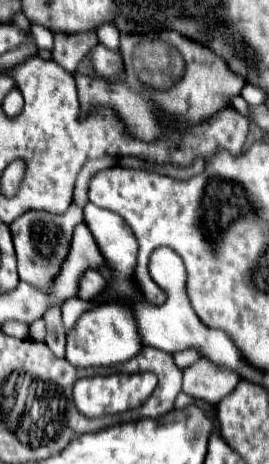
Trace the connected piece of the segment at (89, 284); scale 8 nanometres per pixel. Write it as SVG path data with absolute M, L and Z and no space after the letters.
M87 270L81 278L79 278L79 290L77 296L81 300L91 300L95 294L99 294L105 288L105 278L97 272L97 270Z

